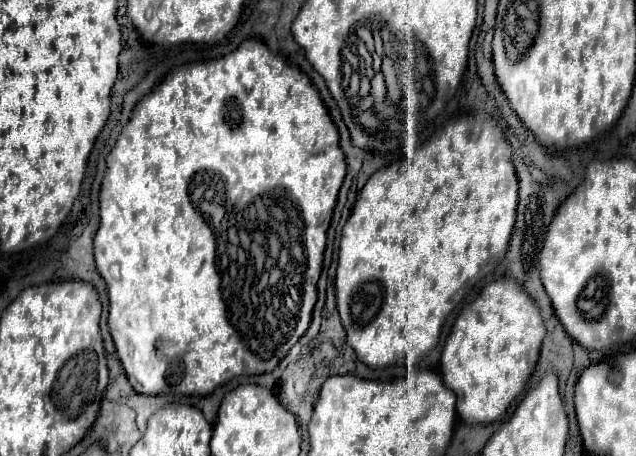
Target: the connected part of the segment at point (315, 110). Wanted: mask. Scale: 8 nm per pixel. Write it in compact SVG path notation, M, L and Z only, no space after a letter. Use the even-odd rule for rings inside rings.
M245 39L235 51L219 59L173 67L163 81L135 105L129 123L107 155L107 171L99 193L101 223L93 247L97 269L107 283L111 337L125 375L137 393L209 395L217 385L223 385L237 375L255 375L275 369L309 327L311 311L317 301L317 281L321 275L327 229L343 177L345 155L339 147L339 131L333 125L317 87L313 87L311 79L299 67L293 67L281 55L271 53L259 39Z

